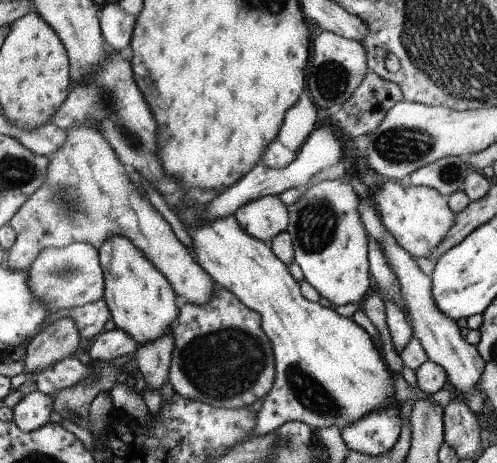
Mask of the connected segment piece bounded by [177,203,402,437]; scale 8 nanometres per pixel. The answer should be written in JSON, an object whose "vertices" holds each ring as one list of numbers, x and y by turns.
{"vertices":[[194,203,180,207,177,215,192,238,190,253,196,262,214,282,231,290,245,305,261,314,261,325,272,342,276,377,271,392,264,397,264,404,257,412,254,437,275,432,288,421,303,422,311,429,334,426,342,431,371,413,388,409,392,404,400,414,402,400,397,397,394,372,386,365,371,336,350,317,338,314,333,307,326,308,304,297,299,283,290,274,287,264,271,249,270,243,248,234,237,221,235,213,203,221,205,206]]}

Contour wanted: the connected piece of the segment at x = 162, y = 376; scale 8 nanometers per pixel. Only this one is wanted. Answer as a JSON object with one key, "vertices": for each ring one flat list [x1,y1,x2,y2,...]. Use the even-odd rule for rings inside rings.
{"vertices":[[172,330,172,333,166,333,155,341,141,344,134,352,134,362,143,373,145,382,159,392,169,378,174,341]]}

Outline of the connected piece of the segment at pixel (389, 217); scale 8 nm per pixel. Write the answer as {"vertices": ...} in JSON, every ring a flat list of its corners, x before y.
{"vertices":[[387,180,381,190,374,193,375,207,382,226,388,229,397,243,415,259,427,258,439,248,448,231,455,226,455,212,449,207,447,197,436,189,412,185,402,187,396,182]]}

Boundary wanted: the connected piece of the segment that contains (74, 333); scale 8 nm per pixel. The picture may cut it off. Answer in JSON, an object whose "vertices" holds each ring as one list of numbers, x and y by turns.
{"vertices":[[58,318,26,345,24,373,39,371,74,354,78,348,78,328,73,318]]}

